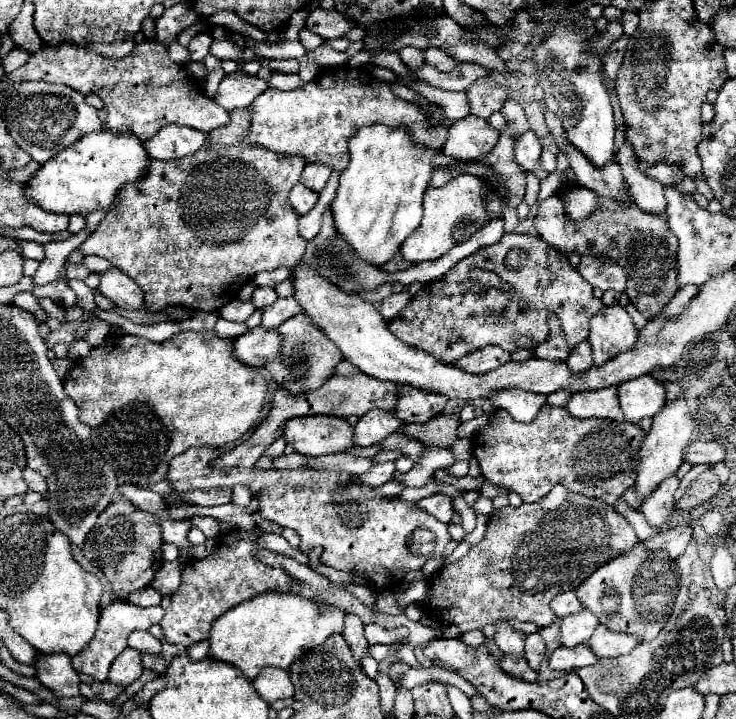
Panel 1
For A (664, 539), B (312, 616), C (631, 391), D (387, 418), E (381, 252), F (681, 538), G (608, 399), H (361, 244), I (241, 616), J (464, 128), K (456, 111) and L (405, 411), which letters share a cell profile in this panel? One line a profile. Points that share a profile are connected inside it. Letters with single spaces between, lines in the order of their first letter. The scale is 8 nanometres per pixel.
A F
B I
C
D
E H
G
J
K
L

